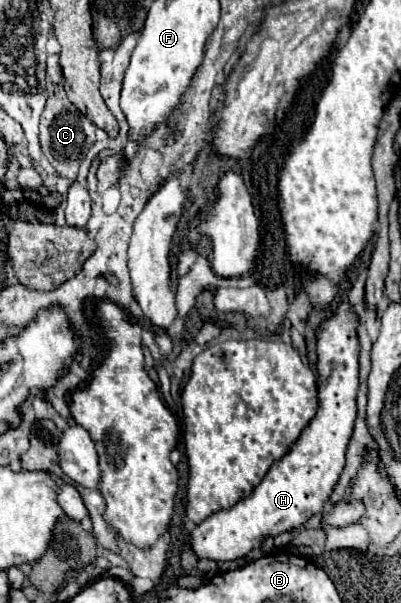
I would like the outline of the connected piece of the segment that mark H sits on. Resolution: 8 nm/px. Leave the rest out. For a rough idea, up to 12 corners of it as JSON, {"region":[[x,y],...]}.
{"region":[[343,300],[317,340],[319,410],[233,508],[191,532],[239,560],[323,512],[357,414],[359,342]]}

